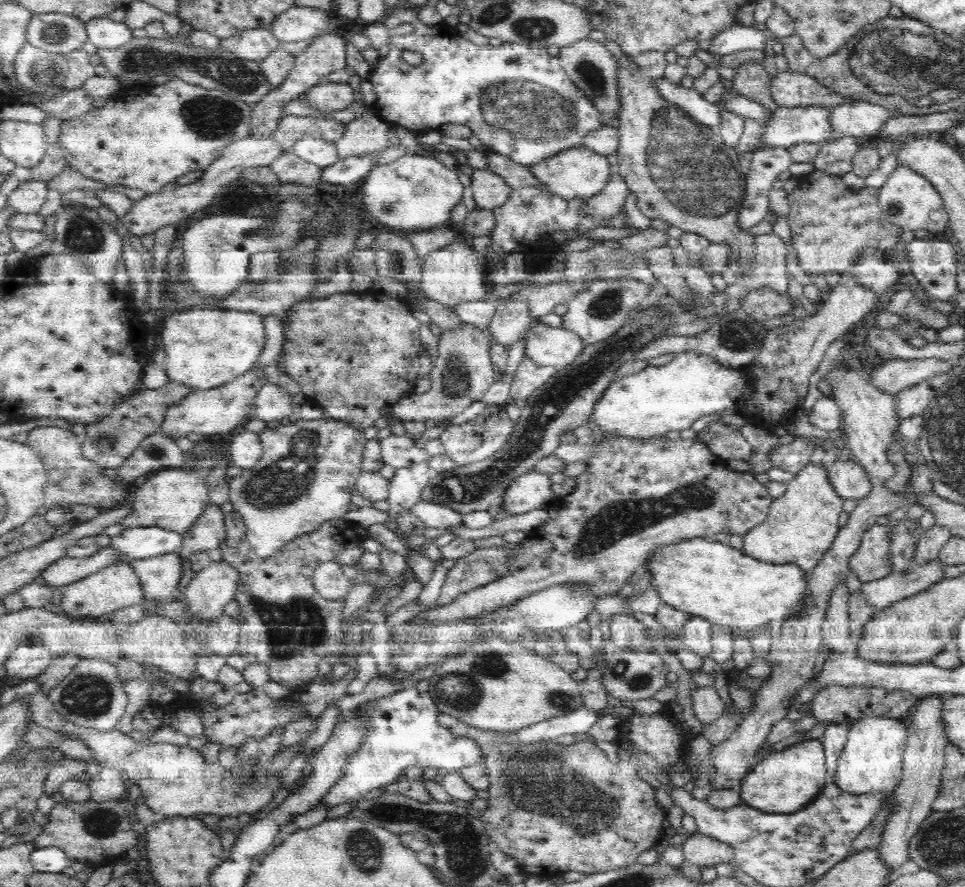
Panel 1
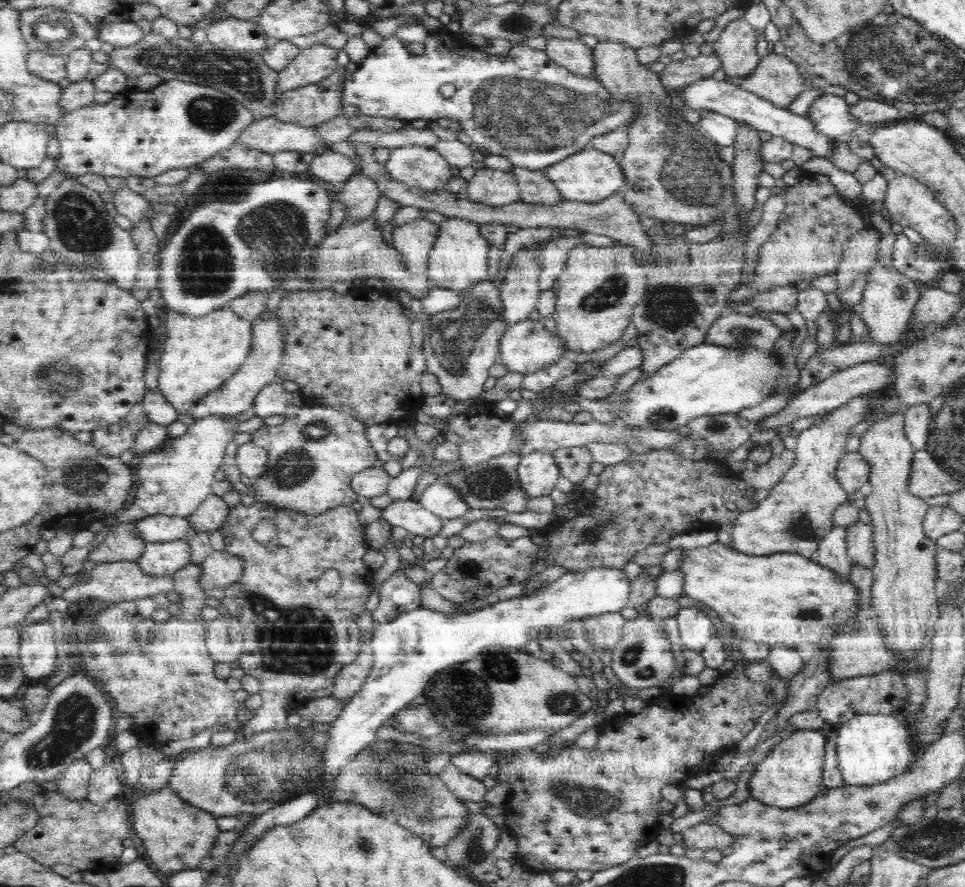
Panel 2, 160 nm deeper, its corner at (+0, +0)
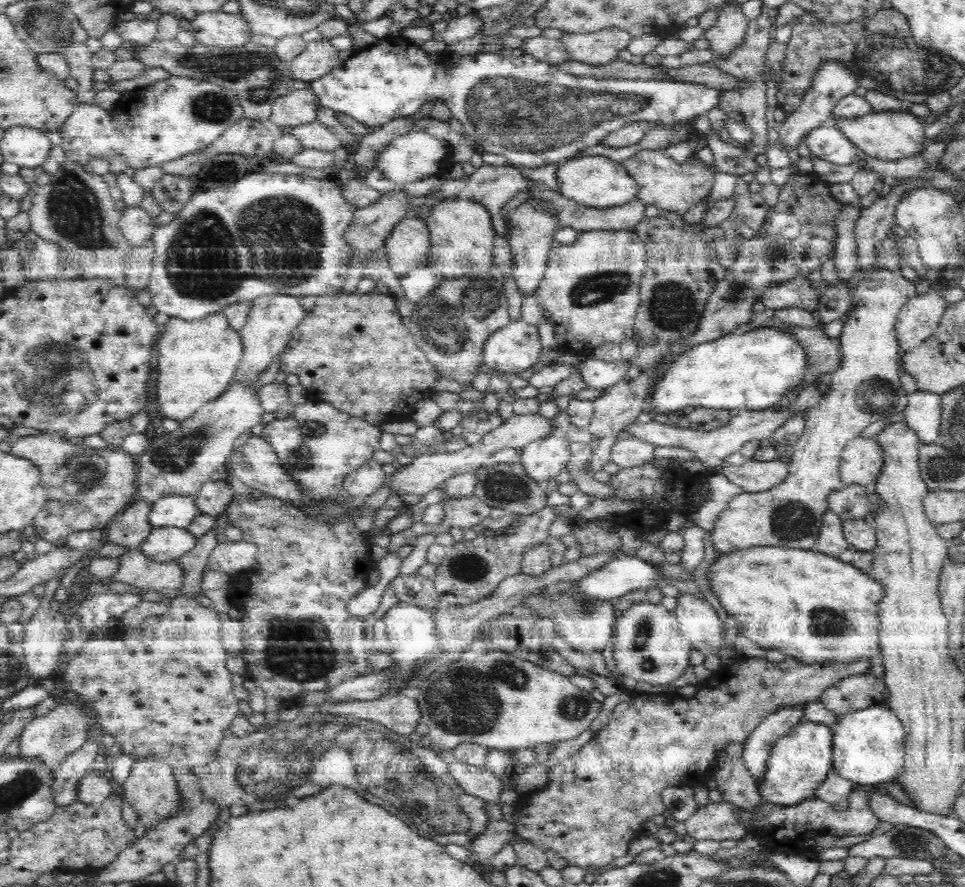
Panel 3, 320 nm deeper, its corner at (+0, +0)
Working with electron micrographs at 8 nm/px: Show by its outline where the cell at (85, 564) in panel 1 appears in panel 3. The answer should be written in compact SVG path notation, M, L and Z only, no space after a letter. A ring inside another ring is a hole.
M133 501L108 525L107 542L127 546L129 550L138 549L153 529L148 522L152 506L152 503Z

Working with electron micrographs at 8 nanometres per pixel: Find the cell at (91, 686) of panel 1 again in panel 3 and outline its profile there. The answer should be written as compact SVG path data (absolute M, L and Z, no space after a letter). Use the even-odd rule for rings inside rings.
M57 703L53 710L41 717L33 718L24 728L20 734L20 754L18 757L26 757L26 759L38 759L42 763L48 765L50 769L54 770L68 756L71 752L84 746L86 739L90 736L88 721L88 714L84 711L84 704L82 708L76 707L74 703Z

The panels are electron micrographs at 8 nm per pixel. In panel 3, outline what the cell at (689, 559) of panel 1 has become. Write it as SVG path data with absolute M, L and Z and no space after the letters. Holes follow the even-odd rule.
M750 547L747 549L738 549L732 551L730 554L722 554L720 558L716 560L716 564L710 568L710 574L708 574L712 586L714 586L714 592L716 596L720 598L719 602L722 602L721 606L726 608L726 613L730 616L734 616L742 626L744 626L744 632L748 639L756 643L758 646L762 646L765 649L779 649L784 652L785 655L792 658L800 659L804 664L814 664L814 662L825 661L840 661L840 662L856 662L856 660L868 660L868 658L876 658L880 656L880 637L877 634L877 625L880 624L877 615L877 604L884 598L884 585L872 579L868 573L857 569L841 558L828 556L820 551L812 549L801 548L784 548L784 547Z

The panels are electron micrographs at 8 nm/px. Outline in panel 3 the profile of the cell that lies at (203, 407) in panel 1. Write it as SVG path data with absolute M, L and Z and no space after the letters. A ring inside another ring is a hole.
M268 295L254 299L247 314L247 321L239 331L243 341L244 354L233 382L257 381L260 373L266 370L274 358L280 356L292 340L293 331L304 318L304 307L295 296Z

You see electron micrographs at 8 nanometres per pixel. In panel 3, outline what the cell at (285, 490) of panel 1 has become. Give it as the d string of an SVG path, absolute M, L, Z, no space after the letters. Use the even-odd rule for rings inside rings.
M307 401L294 407L294 413L288 413L287 417L275 419L268 423L261 436L272 445L279 464L287 474L290 474L293 483L297 484L304 494L311 499L326 499L342 493L344 480L352 472L358 470L366 462L372 459L372 454L380 450L381 430L363 419L349 416L347 413L337 410L332 404L326 402Z

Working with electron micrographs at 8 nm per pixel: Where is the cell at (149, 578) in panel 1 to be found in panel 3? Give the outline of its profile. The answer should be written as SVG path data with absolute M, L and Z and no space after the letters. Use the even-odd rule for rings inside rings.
M154 527L138 549L148 556L148 559L170 562L191 551L196 541L197 538L187 528Z

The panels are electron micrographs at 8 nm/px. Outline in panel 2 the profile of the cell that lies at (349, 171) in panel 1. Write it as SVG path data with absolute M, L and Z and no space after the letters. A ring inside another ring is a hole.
M331 150L316 155L309 163L309 176L336 188L356 172L354 160Z

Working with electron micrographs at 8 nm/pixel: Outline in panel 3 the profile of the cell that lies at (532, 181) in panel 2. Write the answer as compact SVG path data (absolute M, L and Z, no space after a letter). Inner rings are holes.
M528 180L528 190L530 197L536 199L536 201L548 204L554 212L556 212L559 220L560 227L570 227L576 231L593 231L593 230L607 230L607 231L619 231L622 229L634 230L636 224L640 222L644 217L644 209L646 205L640 202L640 199L628 202L628 204L620 206L610 206L610 208L596 208L589 207L585 204L576 202L575 200L566 198L559 192L556 192L545 183L536 180Z

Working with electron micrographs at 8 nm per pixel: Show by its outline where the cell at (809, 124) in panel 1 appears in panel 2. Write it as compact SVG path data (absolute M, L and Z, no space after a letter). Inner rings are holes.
M828 93L812 102L807 116L821 134L846 143L854 153L869 161L875 156L869 145L874 130L871 126L862 127L862 121L850 113L850 106L844 97Z

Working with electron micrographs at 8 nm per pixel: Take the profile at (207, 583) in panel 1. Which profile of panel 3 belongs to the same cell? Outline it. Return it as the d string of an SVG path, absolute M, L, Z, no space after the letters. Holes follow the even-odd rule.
M244 539L218 543L209 556L207 564L212 570L220 572L238 572L246 570L256 562L256 545Z

